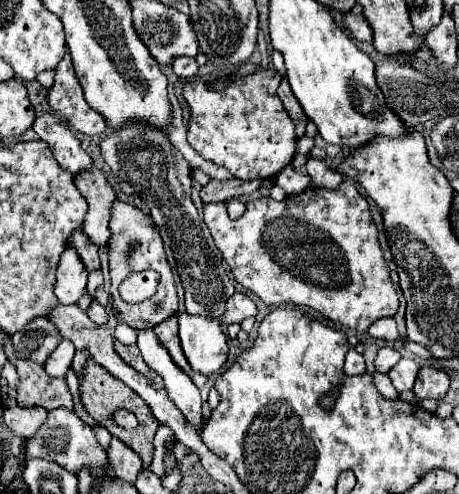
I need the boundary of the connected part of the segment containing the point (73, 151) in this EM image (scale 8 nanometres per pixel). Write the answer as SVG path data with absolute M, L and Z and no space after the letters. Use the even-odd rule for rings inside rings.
M44 112L36 118L32 124L32 130L38 134L38 138L46 140L52 148L54 158L62 168L66 168L70 174L78 174L82 170L92 168L90 156L80 148L80 142L70 132L68 126L62 126L56 114Z

